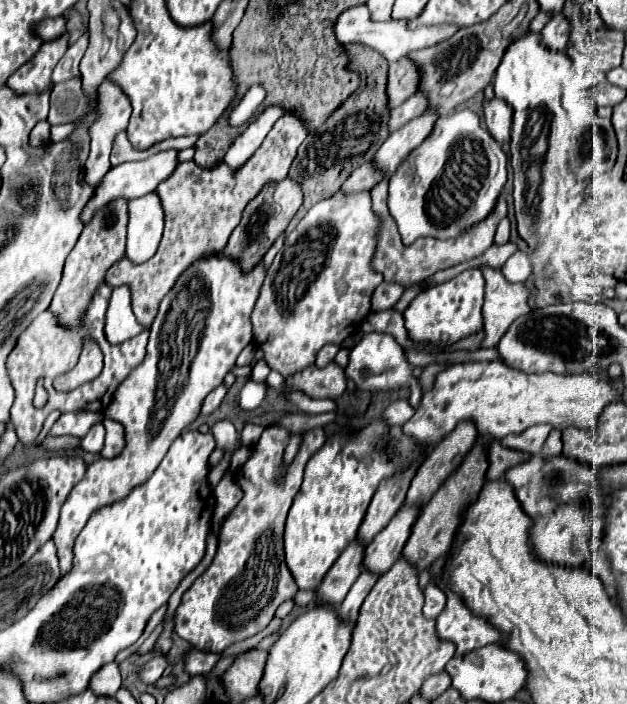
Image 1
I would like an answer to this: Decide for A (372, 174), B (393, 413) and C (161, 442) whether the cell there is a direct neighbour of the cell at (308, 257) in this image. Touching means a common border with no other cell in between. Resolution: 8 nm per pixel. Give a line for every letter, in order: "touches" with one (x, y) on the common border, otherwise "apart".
A: touches (354, 191)
B: apart
C: touches (254, 306)

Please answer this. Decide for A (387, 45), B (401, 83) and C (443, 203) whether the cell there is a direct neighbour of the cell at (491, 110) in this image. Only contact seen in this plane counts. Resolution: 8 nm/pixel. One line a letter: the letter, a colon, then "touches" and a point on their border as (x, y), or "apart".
A: apart
B: apart
C: touches (492, 136)

